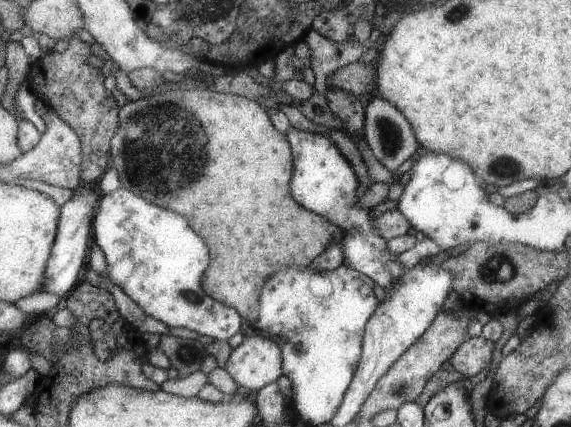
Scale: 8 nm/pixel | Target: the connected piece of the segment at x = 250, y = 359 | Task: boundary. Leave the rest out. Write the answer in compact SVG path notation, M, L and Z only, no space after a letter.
M262 335L245 336L242 343L231 349L226 359L225 369L238 386L248 387L252 393L257 393L265 385L277 381L284 372L283 361L280 361L280 350L277 342Z

